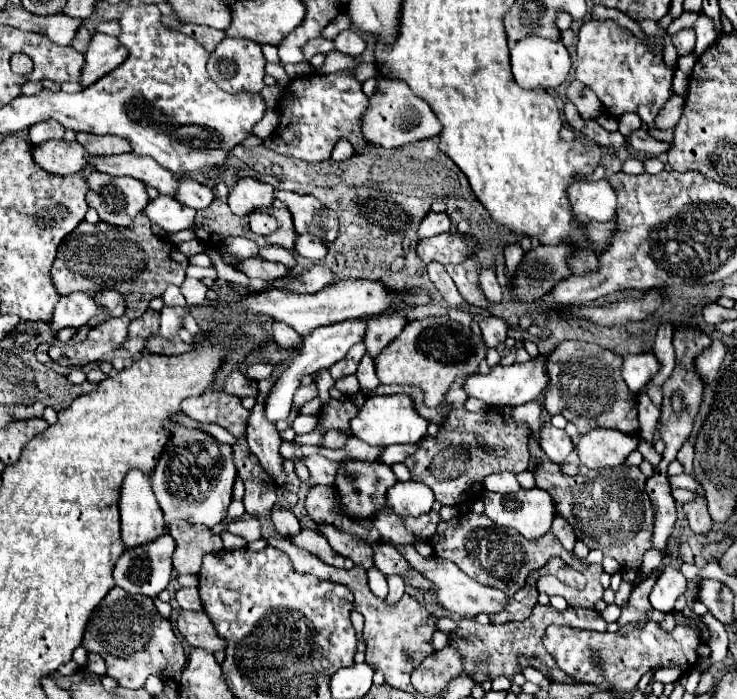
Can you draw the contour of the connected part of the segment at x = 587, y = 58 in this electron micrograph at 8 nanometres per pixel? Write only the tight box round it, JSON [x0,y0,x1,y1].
[576,20,676,128]

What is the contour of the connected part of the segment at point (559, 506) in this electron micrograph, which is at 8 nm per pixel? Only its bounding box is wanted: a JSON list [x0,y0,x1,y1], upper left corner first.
[528,434,654,570]

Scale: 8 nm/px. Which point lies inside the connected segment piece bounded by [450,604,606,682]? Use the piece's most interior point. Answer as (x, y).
(511, 647)

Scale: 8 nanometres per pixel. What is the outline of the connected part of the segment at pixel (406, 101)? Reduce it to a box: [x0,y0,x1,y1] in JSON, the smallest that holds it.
[362,74,442,150]

